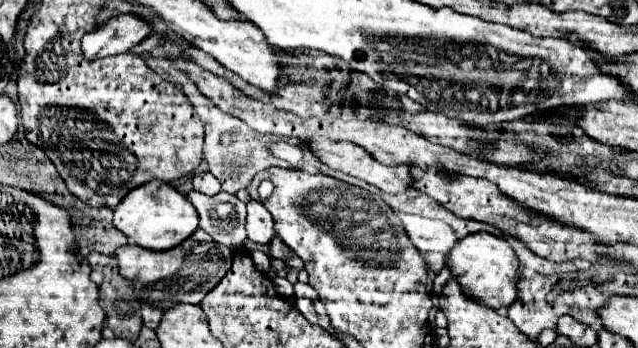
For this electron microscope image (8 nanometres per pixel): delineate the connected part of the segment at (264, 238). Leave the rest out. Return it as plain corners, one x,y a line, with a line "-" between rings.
248,201
248,217
246,217
248,239
256,243
270,243
274,237
272,215
264,207
262,201

